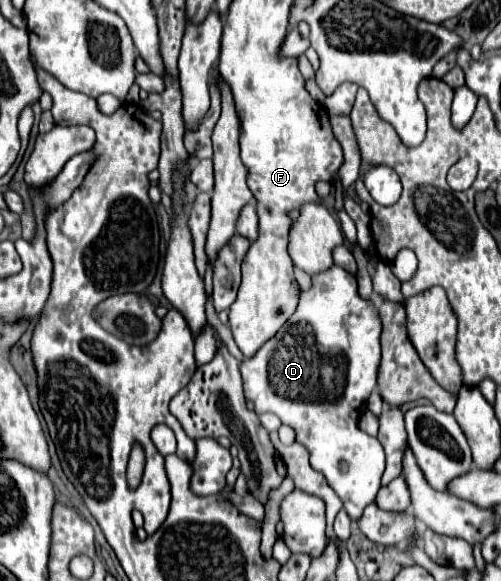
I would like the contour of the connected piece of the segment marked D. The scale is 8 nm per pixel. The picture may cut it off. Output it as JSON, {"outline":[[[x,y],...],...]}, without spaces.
{"outline":[[[340,267],[312,275],[312,287],[300,291],[294,315],[254,357],[240,363],[246,401],[254,403],[258,415],[274,413],[296,431],[296,441],[310,451],[310,465],[324,473],[352,521],[374,501],[384,473],[380,441],[358,429],[358,415],[376,387],[378,365],[378,311],[358,295],[356,277]]]}

